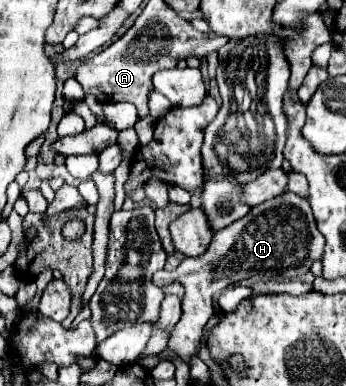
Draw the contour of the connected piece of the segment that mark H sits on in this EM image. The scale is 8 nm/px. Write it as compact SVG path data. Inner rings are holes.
M284 192L282 196L262 202L258 206L254 206L244 218L236 220L234 224L218 230L214 234L214 240L208 248L206 254L198 256L198 258L186 258L174 272L166 272L162 269L156 272L152 277L152 282L158 287L169 285L173 282L180 282L184 286L184 298L182 298L182 318L178 320L178 324L174 326L174 330L170 332L170 340L167 347L172 352L172 358L164 358L168 362L182 360L186 364L192 362L194 356L198 356L198 348L202 344L202 332L206 322L210 320L208 316L214 314L214 306L212 306L212 296L224 292L228 286L232 286L232 282L240 282L242 278L252 278L252 276L264 276L268 274L268 278L272 280L292 280L292 278L300 278L306 276L310 272L310 266L314 260L322 258L324 254L324 236L318 232L316 228L316 220L312 216L310 204L302 198L296 196L292 192Z

